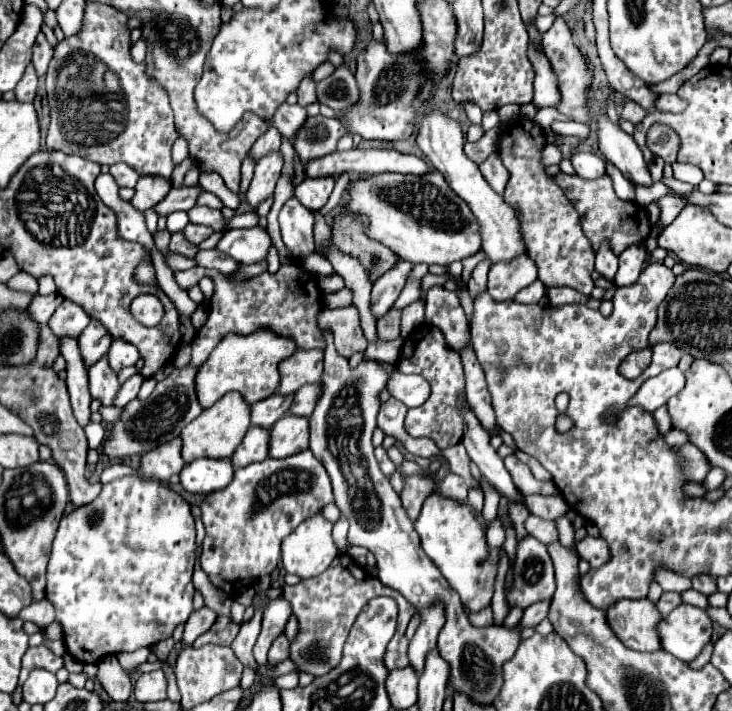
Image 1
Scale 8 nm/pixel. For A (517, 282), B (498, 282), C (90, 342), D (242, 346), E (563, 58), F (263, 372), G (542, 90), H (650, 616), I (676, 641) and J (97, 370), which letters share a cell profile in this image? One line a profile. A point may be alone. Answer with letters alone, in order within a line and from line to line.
A B
C
D F
E
G
H
I
J

